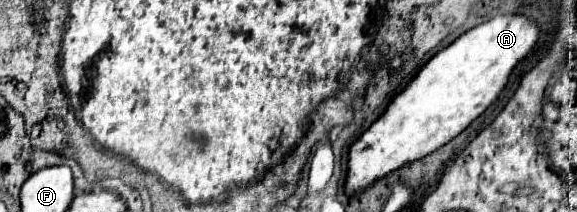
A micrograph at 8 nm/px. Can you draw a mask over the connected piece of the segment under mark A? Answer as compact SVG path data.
M496 16L436 52L418 74L394 96L382 116L350 146L346 196L358 196L380 178L420 160L476 120L502 92L512 68L526 58L538 40L538 26L526 16Z

